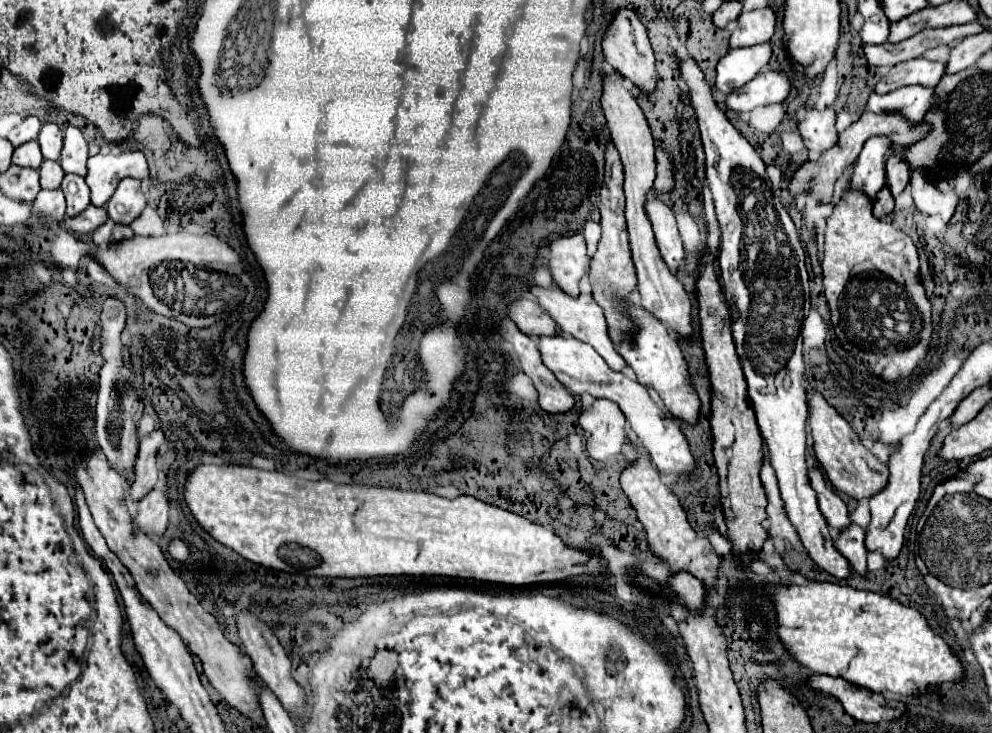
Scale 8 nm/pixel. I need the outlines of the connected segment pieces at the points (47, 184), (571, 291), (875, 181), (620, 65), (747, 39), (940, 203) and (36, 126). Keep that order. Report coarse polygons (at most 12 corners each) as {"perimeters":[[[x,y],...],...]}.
{"perimeters":[[[57,161],[39,167],[41,187],[59,189],[65,173]],[[581,233],[551,243],[551,273],[567,295],[579,281],[591,257]],[[871,137],[847,189],[873,199],[885,185],[891,141]],[[621,9],[603,37],[607,63],[645,95],[657,85],[647,29]],[[771,7],[745,11],[729,37],[729,49],[771,39]],[[921,171],[909,185],[915,207],[925,215],[955,211],[955,193],[943,193]],[[25,117],[7,135],[15,147],[37,139],[41,121]]]}

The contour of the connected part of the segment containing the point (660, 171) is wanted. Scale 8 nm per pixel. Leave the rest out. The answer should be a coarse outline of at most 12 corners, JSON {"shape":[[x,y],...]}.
{"shape":[[657,147],[655,191],[675,187],[673,157]]}

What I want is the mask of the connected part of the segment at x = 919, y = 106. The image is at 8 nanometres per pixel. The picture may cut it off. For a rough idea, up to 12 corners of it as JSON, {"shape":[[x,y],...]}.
{"shape":[[929,87],[871,93],[865,109],[921,119],[933,101]]}

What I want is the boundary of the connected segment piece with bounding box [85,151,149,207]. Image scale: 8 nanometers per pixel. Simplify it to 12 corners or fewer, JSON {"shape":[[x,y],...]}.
{"shape":[[141,151],[95,155],[87,163],[91,203],[111,199],[121,179],[149,175]]}

